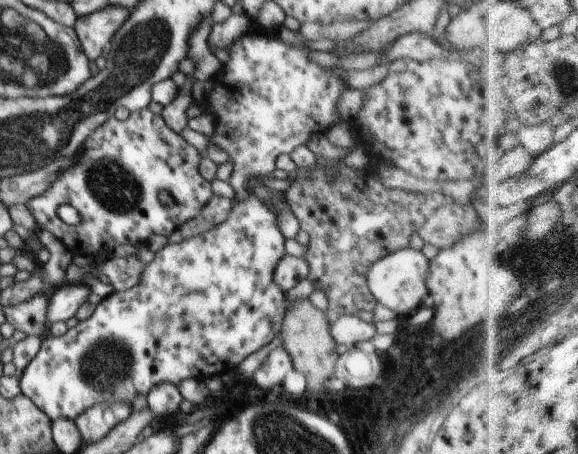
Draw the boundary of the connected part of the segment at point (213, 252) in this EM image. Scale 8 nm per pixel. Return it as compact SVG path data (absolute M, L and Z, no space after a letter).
M248 195L244 199L236 199L233 203L229 219L212 228L209 232L185 239L177 244L168 244L164 249L156 253L156 257L146 267L142 267L141 281L134 287L124 292L114 292L97 305L94 313L87 319L79 322L75 327L68 328L67 333L60 337L46 335L42 338L41 348L36 357L24 368L19 377L21 393L34 402L48 417L54 421L56 418L68 418L72 421L88 408L96 404L113 401L126 402L132 407L132 401L137 395L148 395L148 392L157 383L172 383L178 387L182 380L204 380L206 377L224 375L228 371L236 371L236 368L248 355L256 353L264 345L268 345L276 337L283 324L285 310L287 309L286 293L274 281L274 270L278 262L285 256L285 237L277 226L277 210L273 202L260 201L254 195Z

